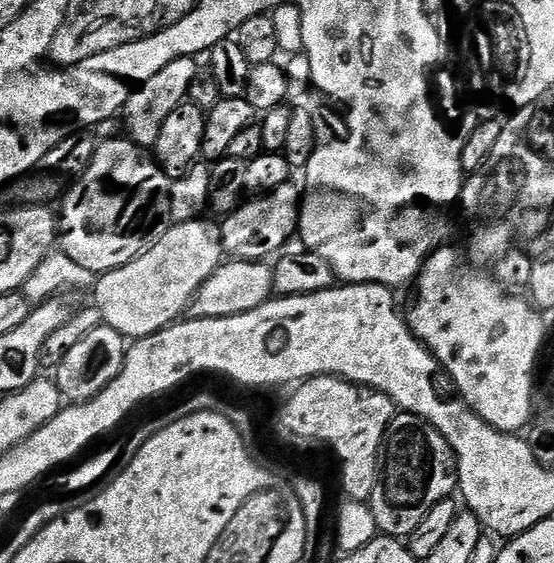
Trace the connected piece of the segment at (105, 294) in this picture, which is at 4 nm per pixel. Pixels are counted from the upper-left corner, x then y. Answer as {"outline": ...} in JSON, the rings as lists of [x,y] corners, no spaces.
{"outline":[[[206,220],[171,224],[164,239],[147,253],[97,278],[92,305],[100,311],[105,325],[127,339],[150,337],[175,324],[189,310],[204,283],[224,261],[222,226],[217,220]]]}

